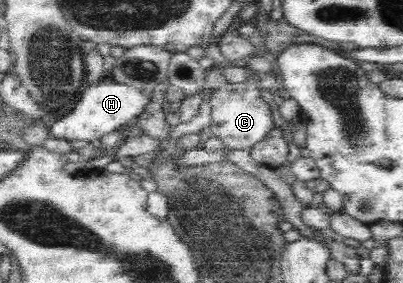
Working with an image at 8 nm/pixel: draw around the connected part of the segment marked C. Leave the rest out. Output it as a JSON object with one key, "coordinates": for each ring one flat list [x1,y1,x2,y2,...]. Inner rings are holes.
{"coordinates":[[248,81,242,84,228,83,211,96,211,129,224,146,233,151,249,151,273,128,272,112,259,95,259,90]]}

